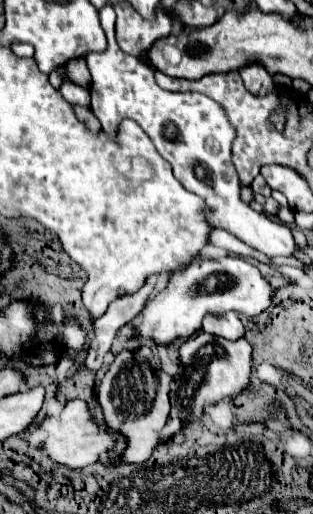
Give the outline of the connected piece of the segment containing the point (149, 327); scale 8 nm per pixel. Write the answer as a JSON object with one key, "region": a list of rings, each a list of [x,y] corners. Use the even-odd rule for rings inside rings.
{"region":[[[240,257],[214,259],[214,265],[210,261],[196,259],[186,271],[174,273],[166,289],[148,299],[140,311],[140,321],[134,323],[136,347],[144,347],[148,343],[152,347],[166,347],[180,337],[188,339],[202,327],[202,321],[208,315],[218,317],[228,311],[236,311],[254,317],[268,309],[272,293],[274,289],[260,271]]]}

